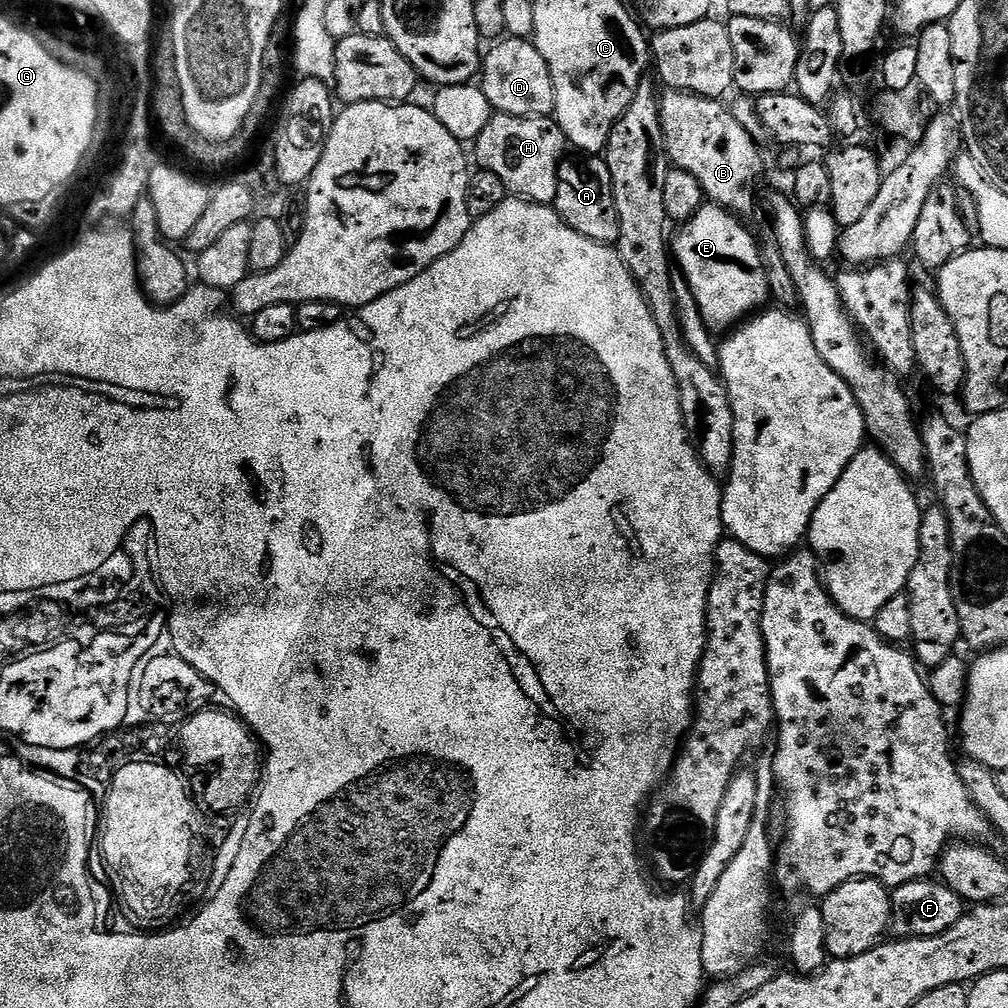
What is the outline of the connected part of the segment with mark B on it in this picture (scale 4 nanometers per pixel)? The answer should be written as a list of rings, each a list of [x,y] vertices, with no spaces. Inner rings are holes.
[[[668,90],[659,97],[658,103],[660,105],[660,133],[662,145],[664,144],[666,152],[669,158],[672,160],[671,165],[673,167],[686,170],[687,173],[694,175],[694,178],[698,178],[699,186],[704,191],[705,197],[711,202],[724,207],[730,212],[737,214],[739,217],[745,218],[744,216],[750,215],[754,210],[754,204],[758,202],[758,196],[756,200],[756,178],[762,172],[762,156],[759,148],[755,145],[755,137],[745,130],[745,127],[738,122],[738,118],[734,118],[731,107],[727,103],[721,102],[719,99],[711,96],[695,96],[693,92],[678,92],[675,90]]]

